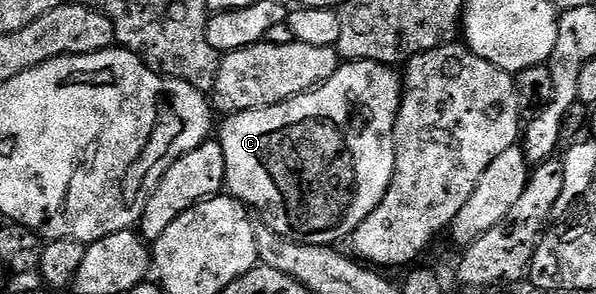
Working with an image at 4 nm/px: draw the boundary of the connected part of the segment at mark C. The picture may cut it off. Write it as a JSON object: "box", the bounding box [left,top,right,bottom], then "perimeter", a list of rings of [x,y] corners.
{"box":[218,60,402,245],"perimeter":[[[349,60],[341,63],[338,71],[324,84],[319,84],[311,92],[303,92],[293,100],[283,100],[281,104],[271,104],[265,108],[251,108],[245,112],[233,112],[220,128],[218,139],[222,154],[226,154],[226,174],[224,183],[227,191],[249,209],[260,211],[259,219],[270,226],[282,238],[297,240],[299,244],[339,245],[339,240],[347,241],[356,227],[382,202],[392,184],[392,175],[396,169],[396,114],[400,109],[402,80],[395,67],[379,64],[373,60]]]}

